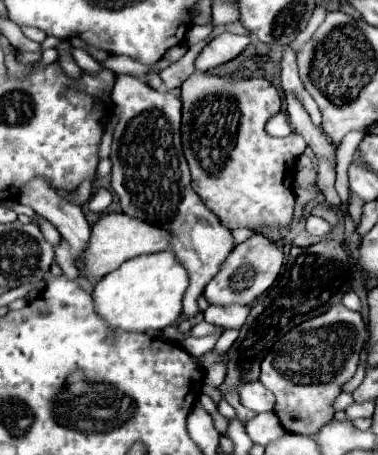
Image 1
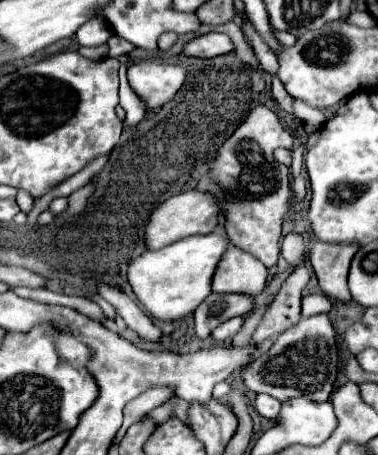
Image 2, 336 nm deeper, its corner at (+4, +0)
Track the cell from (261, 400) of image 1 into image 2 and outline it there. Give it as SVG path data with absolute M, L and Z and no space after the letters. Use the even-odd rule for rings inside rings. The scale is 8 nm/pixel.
M258 394L256 400L254 400L254 408L258 410L260 416L264 416L264 418L270 420L270 418L276 418L280 414L282 404L276 398L268 396L268 394Z

